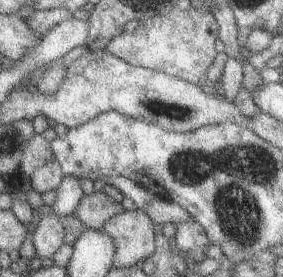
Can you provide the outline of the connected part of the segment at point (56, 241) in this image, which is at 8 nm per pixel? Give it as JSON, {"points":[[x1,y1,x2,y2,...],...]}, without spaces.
{"points":[[40,214,30,226,35,255,41,259,52,259,53,254,65,243,65,230,61,218,51,214]]}

